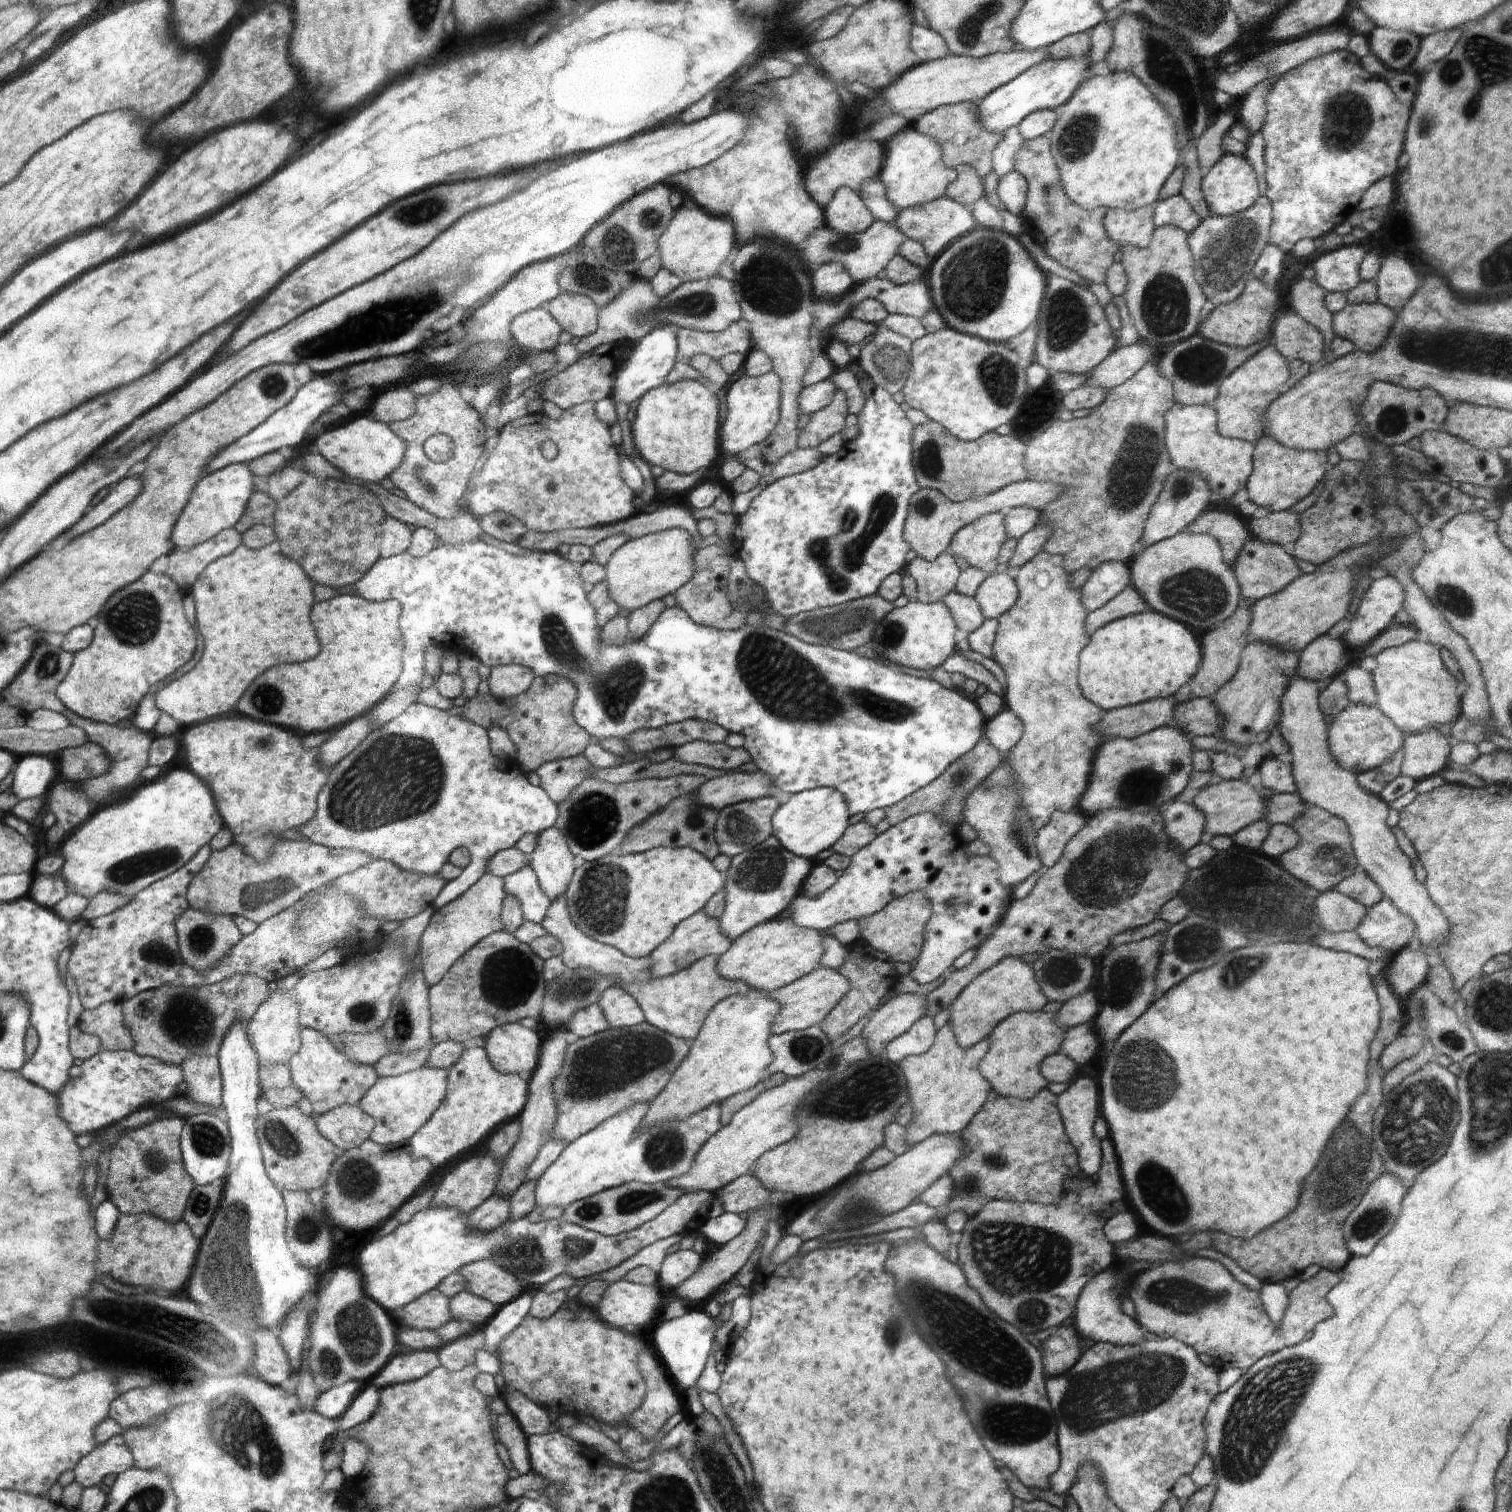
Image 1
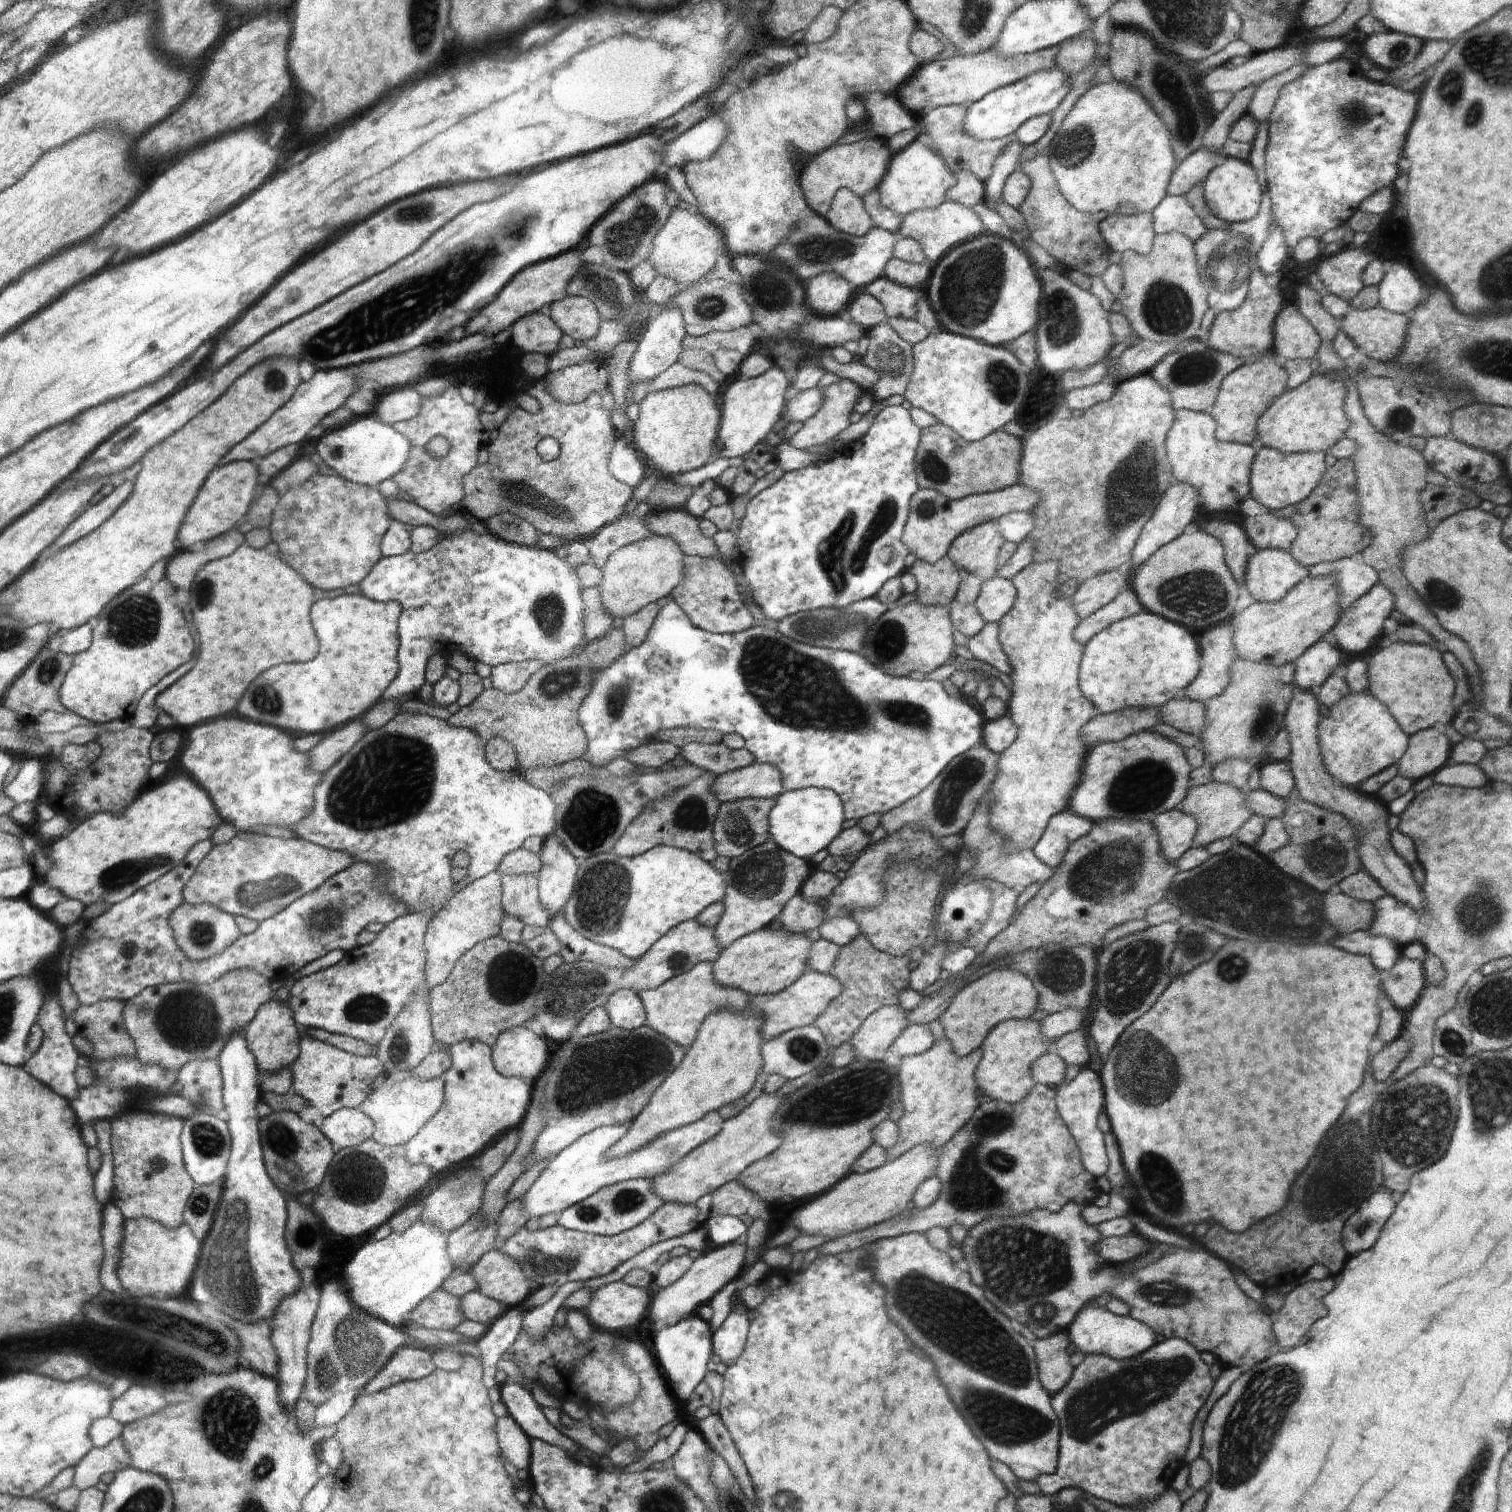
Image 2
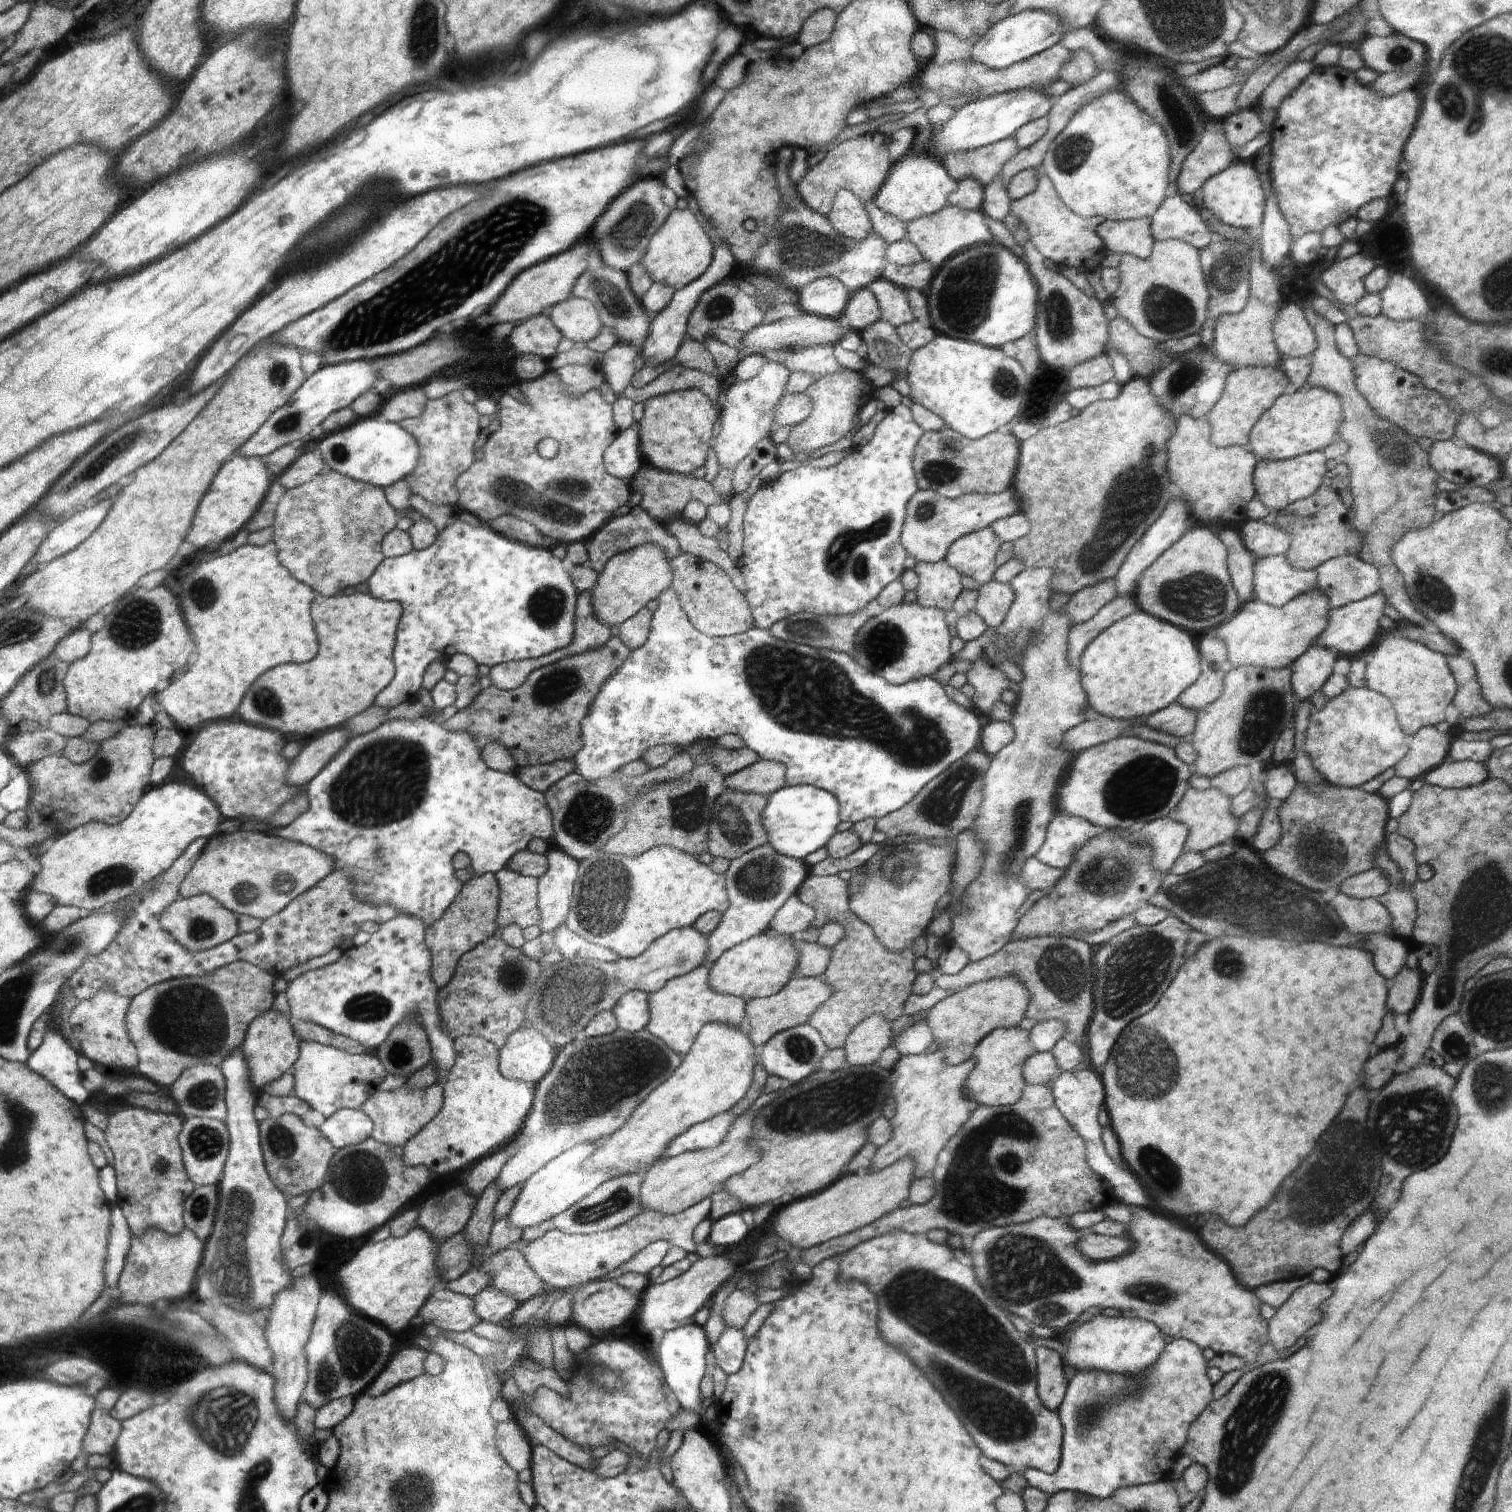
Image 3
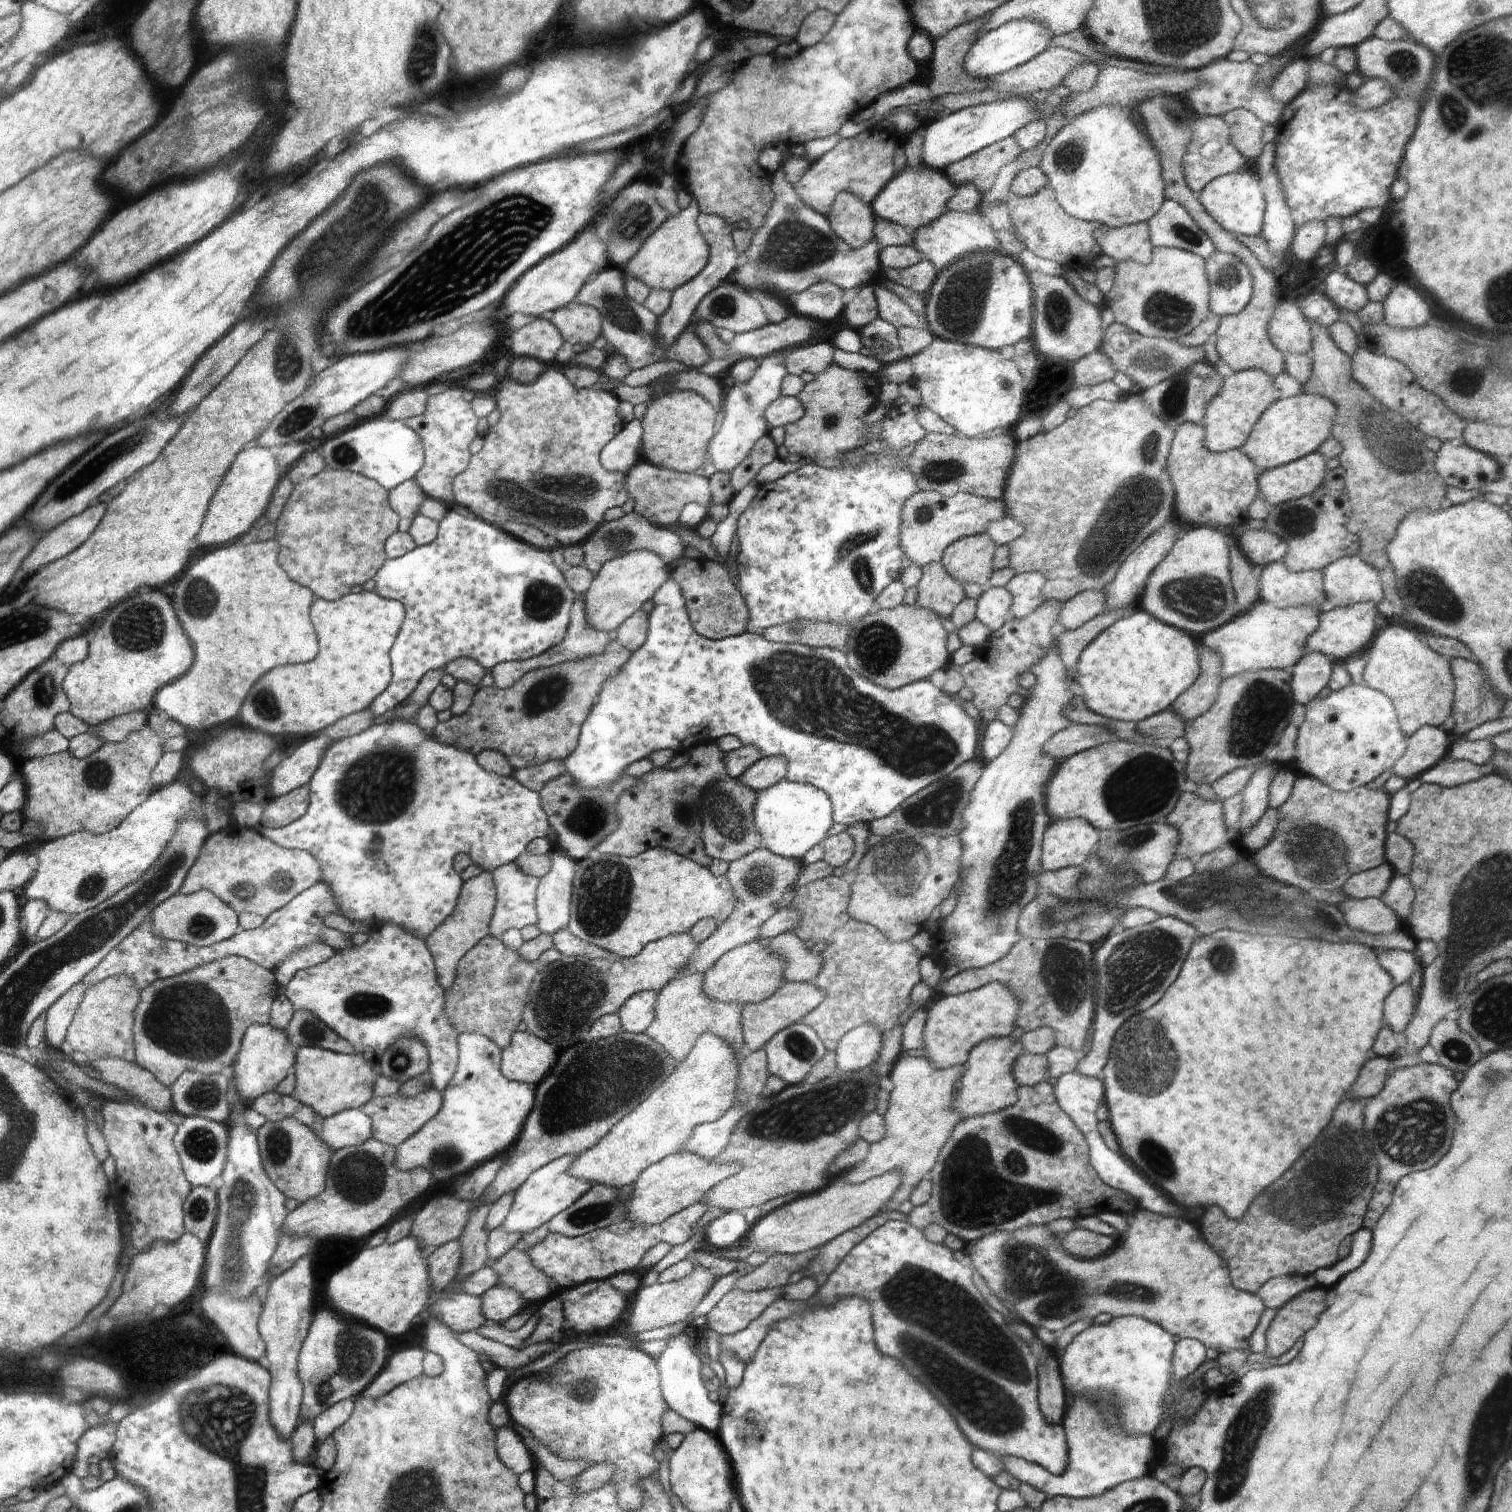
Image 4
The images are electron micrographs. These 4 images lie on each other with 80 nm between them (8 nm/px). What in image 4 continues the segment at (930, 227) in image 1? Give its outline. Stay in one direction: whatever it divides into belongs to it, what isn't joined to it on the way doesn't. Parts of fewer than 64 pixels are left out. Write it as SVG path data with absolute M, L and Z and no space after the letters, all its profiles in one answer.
M948 209L940 218L918 227L912 234L912 244L916 250L923 259L929 260L938 272L955 260L962 259L964 255L974 254L976 251L1002 251L994 227L979 209L972 212Z

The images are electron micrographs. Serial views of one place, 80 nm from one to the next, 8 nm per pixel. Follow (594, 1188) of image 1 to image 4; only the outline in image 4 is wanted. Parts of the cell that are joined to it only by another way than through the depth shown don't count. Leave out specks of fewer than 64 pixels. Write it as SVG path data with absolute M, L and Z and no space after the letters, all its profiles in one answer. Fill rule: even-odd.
M732 1108L728 1111L728 1116L721 1116L720 1120L699 1124L694 1130L696 1136L687 1140L684 1149L712 1161L727 1147L732 1131L744 1114L744 1110ZM562 1156L528 1176L523 1186L516 1190L512 1206L503 1220L502 1226L505 1231L520 1233L522 1236L531 1234L590 1190L591 1181L574 1178L568 1174L568 1168L574 1160L576 1156Z

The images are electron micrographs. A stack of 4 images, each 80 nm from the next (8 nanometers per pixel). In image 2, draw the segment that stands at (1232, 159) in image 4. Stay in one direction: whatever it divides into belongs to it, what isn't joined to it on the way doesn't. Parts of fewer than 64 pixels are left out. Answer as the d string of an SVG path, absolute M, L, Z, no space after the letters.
M1202 146L1190 156L1180 161L1179 167L1175 168L1168 186L1168 195L1184 195L1192 186L1203 182L1206 175L1219 165L1226 156L1222 153L1213 153L1211 149Z

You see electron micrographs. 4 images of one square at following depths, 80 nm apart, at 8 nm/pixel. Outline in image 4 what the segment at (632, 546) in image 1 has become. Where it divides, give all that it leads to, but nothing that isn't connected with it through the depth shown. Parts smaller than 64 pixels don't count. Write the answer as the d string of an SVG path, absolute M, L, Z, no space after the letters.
M638 549L604 563L584 595L589 623L606 632L622 626L646 600L655 595L670 574L671 570L663 559L646 549Z

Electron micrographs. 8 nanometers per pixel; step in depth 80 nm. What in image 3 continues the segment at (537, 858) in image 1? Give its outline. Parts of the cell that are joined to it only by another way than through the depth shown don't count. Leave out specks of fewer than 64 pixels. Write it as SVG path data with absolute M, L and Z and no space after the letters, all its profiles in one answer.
M552 848L545 854L546 872L537 879L538 905L542 920L538 926L542 931L554 932L566 919L579 878L579 861L566 854L563 849Z

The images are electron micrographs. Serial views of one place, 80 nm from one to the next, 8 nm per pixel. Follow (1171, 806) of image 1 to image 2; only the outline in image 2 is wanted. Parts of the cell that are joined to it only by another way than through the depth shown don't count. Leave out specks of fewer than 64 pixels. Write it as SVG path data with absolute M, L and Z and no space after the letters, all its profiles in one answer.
M1178 806L1163 812L1152 820L1152 824L1159 833L1159 844L1165 857L1176 861L1193 846L1198 828L1197 818L1183 813Z

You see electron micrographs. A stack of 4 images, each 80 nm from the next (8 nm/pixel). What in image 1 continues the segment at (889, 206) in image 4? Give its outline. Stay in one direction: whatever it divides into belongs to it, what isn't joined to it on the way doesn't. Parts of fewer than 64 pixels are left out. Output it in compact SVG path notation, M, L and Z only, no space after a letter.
M909 125L898 136L888 139L884 147L883 166L879 177L885 184L887 199L898 210L931 203L946 192L946 187L956 180L956 169L948 168L942 162L939 142Z

